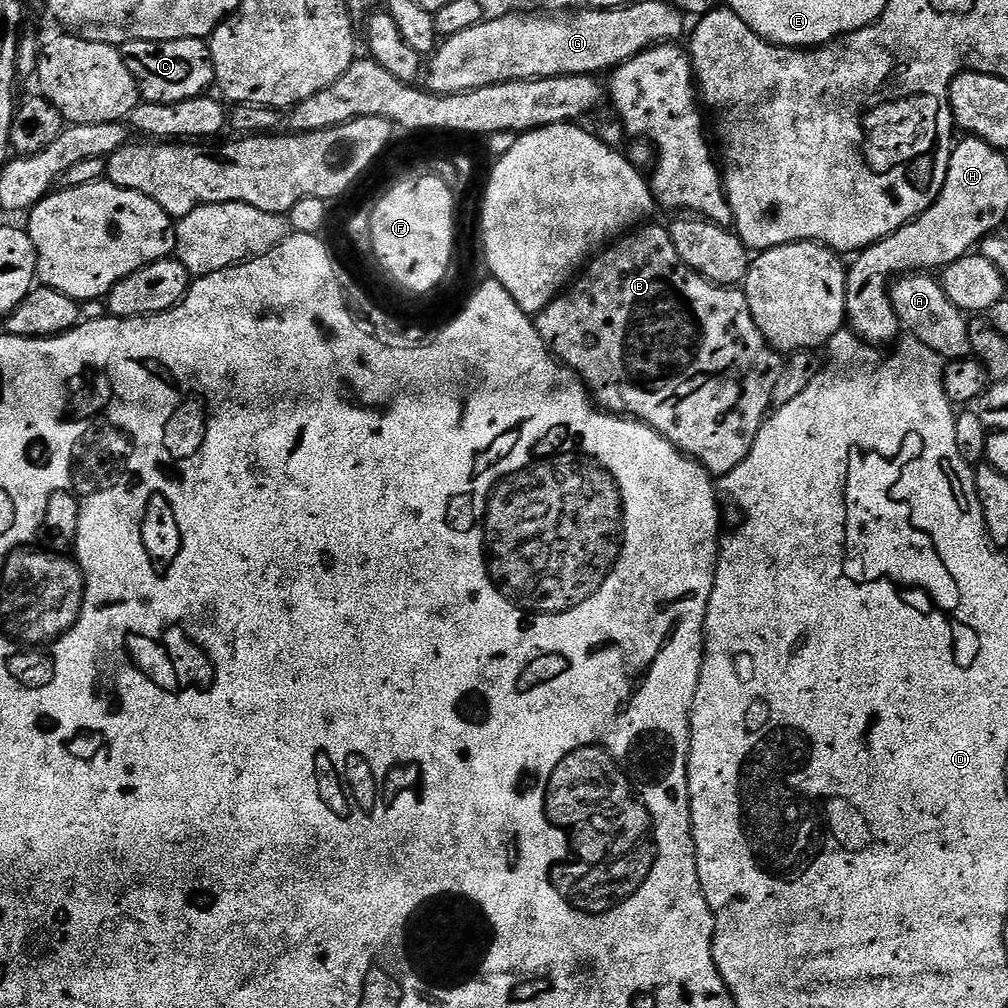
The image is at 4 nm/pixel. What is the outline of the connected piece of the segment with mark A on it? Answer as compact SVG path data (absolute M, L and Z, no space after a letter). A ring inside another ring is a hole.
M901 275L891 285L890 295L892 309L900 327L911 339L922 342L922 346L930 346L930 350L934 350L934 354L938 354L945 361L963 360L971 353L969 317L958 306L954 306L950 298L946 298L944 287L935 275Z

